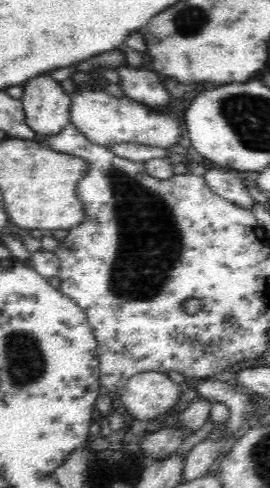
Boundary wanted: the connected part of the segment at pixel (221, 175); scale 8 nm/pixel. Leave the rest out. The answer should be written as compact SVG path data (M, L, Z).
M206 170L204 178L208 186L222 198L252 211L254 198L250 195L244 182L236 177L234 170Z

